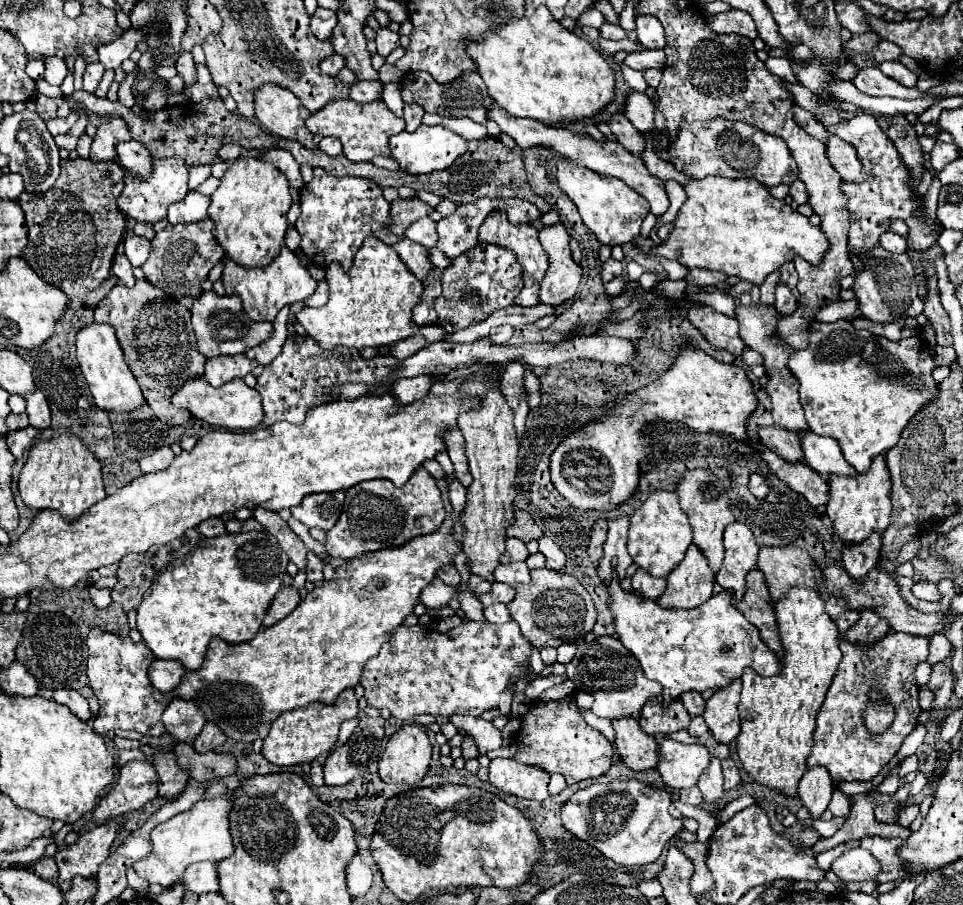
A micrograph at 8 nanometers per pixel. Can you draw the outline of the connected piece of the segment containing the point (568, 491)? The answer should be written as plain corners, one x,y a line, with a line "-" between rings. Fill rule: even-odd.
687,346
677,356
675,366
671,366
661,380
655,380
649,388
641,388
629,398
619,400
615,412
599,422
591,422
583,426
579,432
565,438
557,450
551,454
551,482
555,484
557,492
573,506
583,510
613,510
627,502
639,486
639,462
649,454
649,446
643,446
641,436
647,436
647,430
655,422
683,422
691,430
701,434
725,434
733,436
735,440
749,440
747,436
747,420
757,408
757,396
753,392
751,380
747,378
745,370
735,364
723,364
715,358
707,356
703,350

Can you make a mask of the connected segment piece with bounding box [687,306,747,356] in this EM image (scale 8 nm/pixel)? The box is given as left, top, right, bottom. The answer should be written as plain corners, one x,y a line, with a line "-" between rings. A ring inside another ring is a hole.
709,306
687,308
687,318
715,348
723,348
733,356
741,356
743,348
747,348
739,336
739,324
735,318
715,312

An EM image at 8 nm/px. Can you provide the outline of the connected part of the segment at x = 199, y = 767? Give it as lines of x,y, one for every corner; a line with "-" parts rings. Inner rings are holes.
177,744
175,754
181,768
191,772
191,778
197,782
211,782
217,778
225,778
237,772
237,760
231,752
209,752
199,754
189,744

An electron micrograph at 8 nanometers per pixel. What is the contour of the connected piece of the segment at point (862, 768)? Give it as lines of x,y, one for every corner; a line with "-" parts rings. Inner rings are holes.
887,632
875,644
847,642
841,644
843,660
837,668
827,698
817,714
815,746
807,758
807,768
825,766
835,782
841,780
873,780
883,766
897,754
905,736
915,728
921,714
919,686
915,680
915,666
929,656
929,638
905,632
-
871,688
887,692
889,702
895,706
897,716
893,726
883,734
871,734
863,726
863,710

